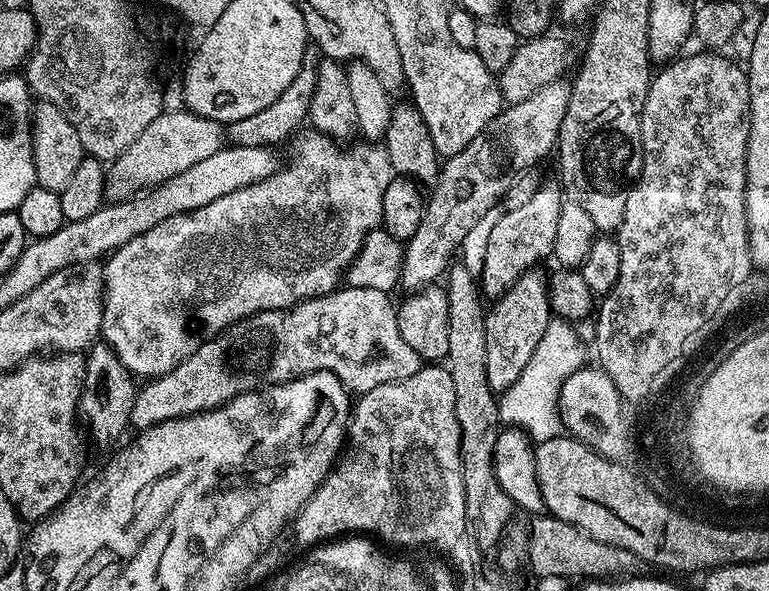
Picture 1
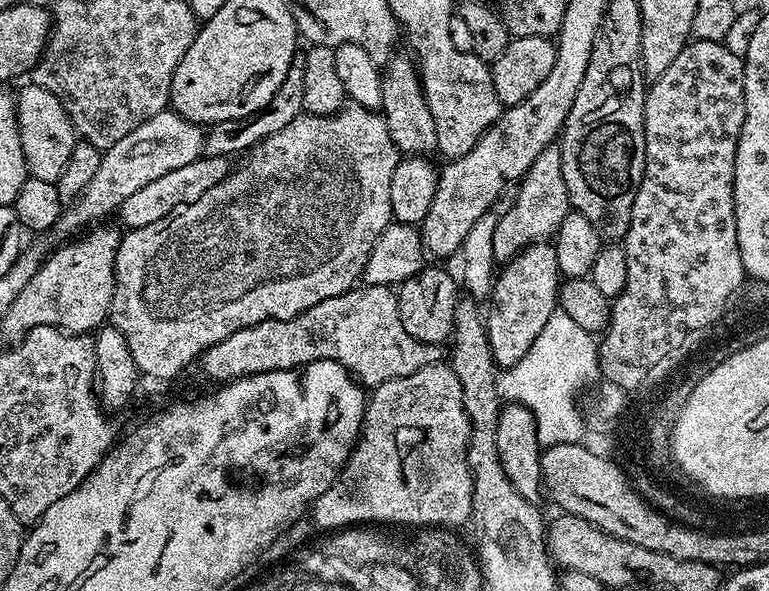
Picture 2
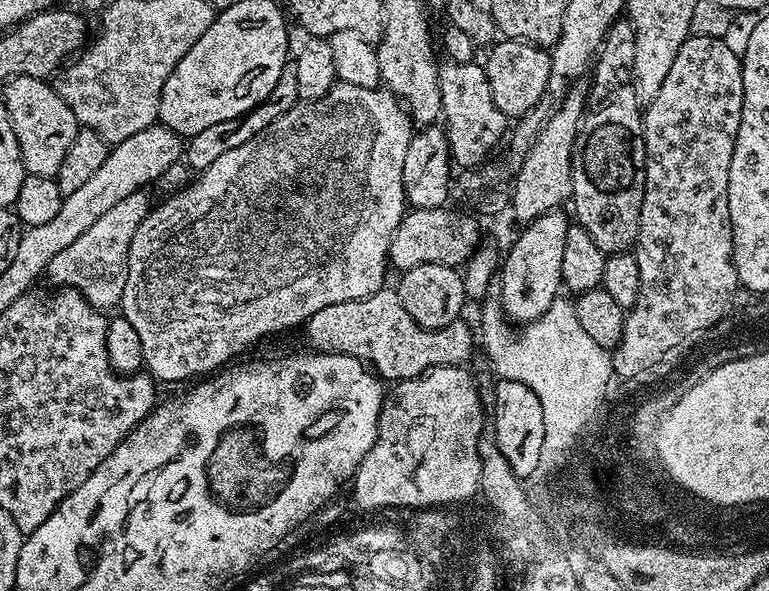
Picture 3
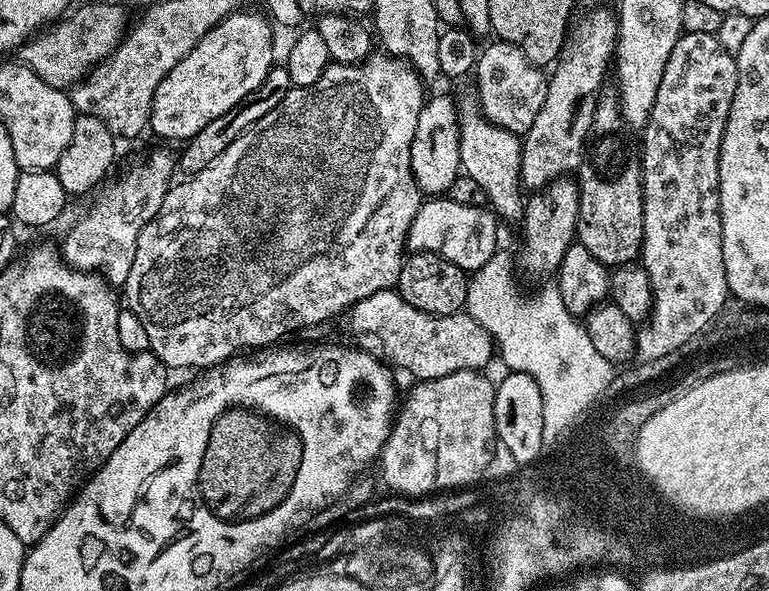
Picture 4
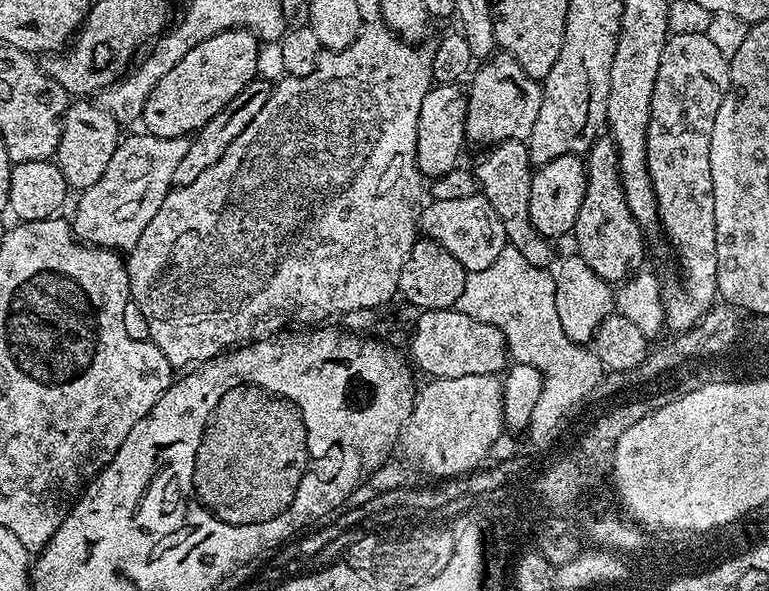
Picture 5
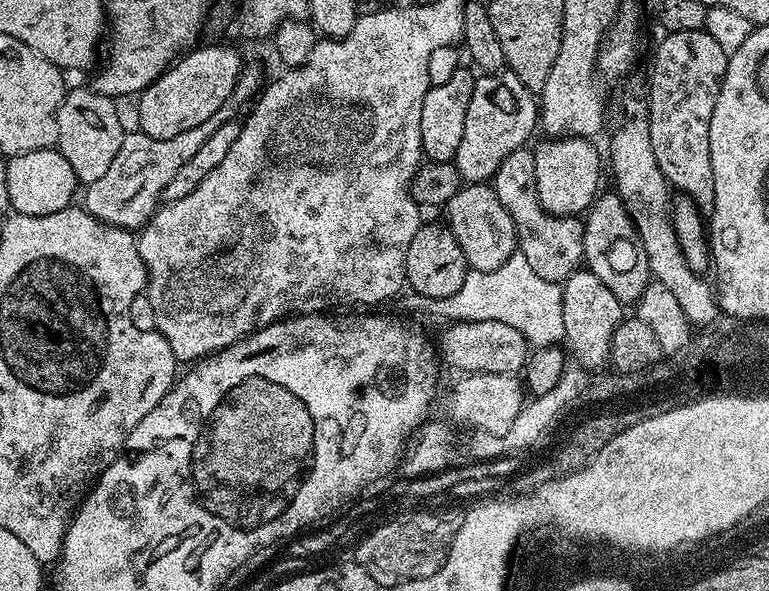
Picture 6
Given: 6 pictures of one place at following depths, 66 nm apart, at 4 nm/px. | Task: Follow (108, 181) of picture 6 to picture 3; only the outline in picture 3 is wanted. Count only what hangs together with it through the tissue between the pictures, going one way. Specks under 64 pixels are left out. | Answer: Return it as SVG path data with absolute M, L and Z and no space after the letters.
M137 190L122 198L122 202L106 210L106 214L102 214L102 218L98 218L98 222L94 222L94 226L86 230L86 234L81 234L76 241L70 242L66 250L54 254L54 258L50 258L48 263L47 279L50 278L54 283L60 284L56 286L76 289L99 310L115 309L126 286L130 242L150 211L147 194L147 191Z

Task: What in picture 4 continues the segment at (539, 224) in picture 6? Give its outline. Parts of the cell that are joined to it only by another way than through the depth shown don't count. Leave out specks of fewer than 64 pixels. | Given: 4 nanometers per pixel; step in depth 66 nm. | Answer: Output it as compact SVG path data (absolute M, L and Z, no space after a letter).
M475 95L459 97L460 166L463 175L474 179L485 191L491 211L497 217L523 221L526 192L520 182L522 140L519 135L485 118Z

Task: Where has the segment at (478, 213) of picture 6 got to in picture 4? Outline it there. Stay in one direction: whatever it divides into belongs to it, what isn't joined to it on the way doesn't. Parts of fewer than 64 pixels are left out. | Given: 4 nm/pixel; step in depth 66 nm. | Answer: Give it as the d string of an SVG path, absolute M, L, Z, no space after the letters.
M428 198L421 203L418 214L414 214L414 222L410 222L406 248L409 253L437 252L465 274L471 274L486 266L498 251L496 223L496 213L487 207L463 205L449 198Z

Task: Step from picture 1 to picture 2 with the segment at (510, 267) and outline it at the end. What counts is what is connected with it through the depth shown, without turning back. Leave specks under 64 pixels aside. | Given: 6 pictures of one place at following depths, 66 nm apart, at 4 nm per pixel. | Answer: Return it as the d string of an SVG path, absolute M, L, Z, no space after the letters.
M548 147L534 158L534 166L526 170L517 190L517 202L505 216L499 217L493 234L493 258L496 262L513 260L531 244L547 241L560 227L570 211L566 178L562 176L562 158L560 149Z

